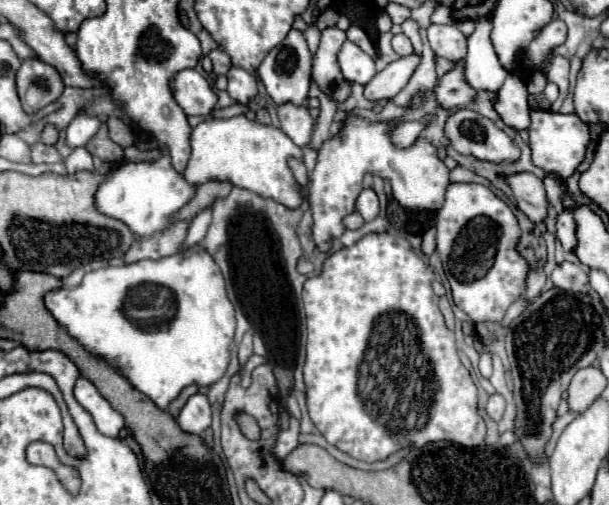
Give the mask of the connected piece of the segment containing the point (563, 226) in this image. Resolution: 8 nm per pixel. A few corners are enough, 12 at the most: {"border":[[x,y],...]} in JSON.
{"border":[[571,213],[557,217],[557,239],[565,251],[577,247],[577,223]]}

